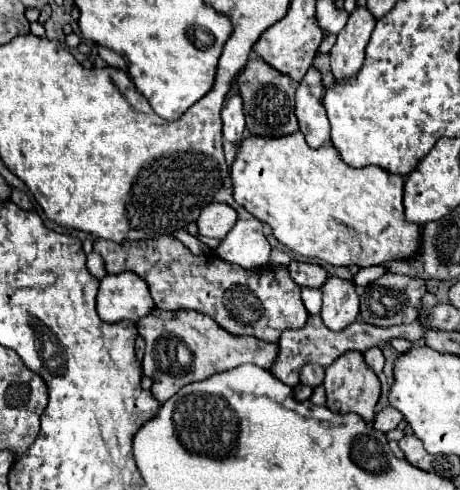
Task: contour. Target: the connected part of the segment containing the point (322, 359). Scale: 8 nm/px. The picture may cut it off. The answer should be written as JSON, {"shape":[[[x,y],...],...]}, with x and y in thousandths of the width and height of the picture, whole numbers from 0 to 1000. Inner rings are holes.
{"shape":[[[678,643],[670,647],[665,663],[657,671],[622,671],[613,684],[609,684],[609,724],[604,724],[604,737],[596,741],[591,749],[591,761],[622,786],[630,790],[643,790],[652,782],[648,773],[648,761],[652,761],[652,749],[665,745],[665,741],[691,741],[691,745],[717,745],[730,729],[739,729],[743,720],[752,716],[783,716],[791,720],[796,712],[804,708],[826,708],[835,700],[843,700],[848,692],[857,688],[878,688],[896,700],[913,696],[922,688],[922,663],[913,663],[909,655],[891,659],[891,663],[865,663],[865,667],[843,667],[843,671],[830,671],[830,667],[813,667],[813,663],[800,663],[791,655],[770,655],[761,667],[752,667],[748,676],[717,676],[696,643]]]}

